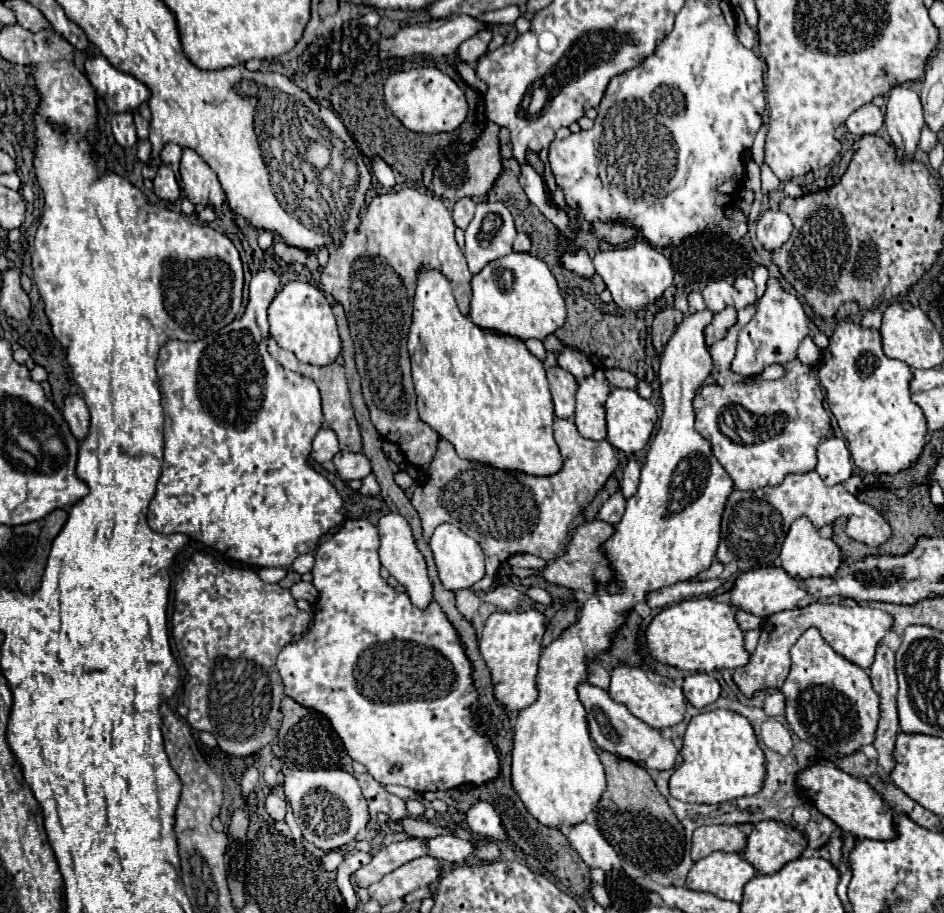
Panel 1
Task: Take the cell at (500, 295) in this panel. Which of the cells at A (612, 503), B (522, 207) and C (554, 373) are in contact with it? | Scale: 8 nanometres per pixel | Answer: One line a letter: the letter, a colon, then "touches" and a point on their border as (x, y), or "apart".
A: apart
B: touches (545, 263)
C: apart

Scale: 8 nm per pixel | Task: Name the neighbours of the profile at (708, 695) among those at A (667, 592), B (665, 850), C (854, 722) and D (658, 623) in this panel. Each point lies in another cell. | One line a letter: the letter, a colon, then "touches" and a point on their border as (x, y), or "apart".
A: apart
B: apart
C: apart
D: touches (702, 671)

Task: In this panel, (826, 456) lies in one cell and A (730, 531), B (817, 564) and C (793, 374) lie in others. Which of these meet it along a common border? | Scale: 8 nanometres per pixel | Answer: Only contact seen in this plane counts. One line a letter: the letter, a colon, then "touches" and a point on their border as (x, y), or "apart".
A: touches (825, 482)
B: apart
C: touches (816, 450)

